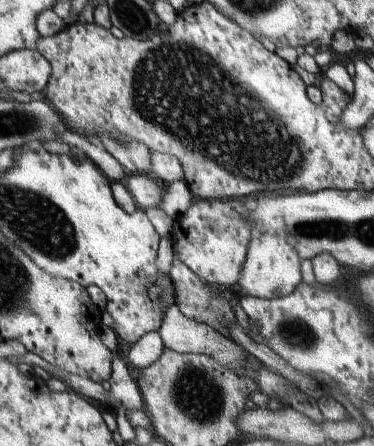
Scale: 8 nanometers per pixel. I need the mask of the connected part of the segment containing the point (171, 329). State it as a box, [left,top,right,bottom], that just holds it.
[158,303,250,374]

